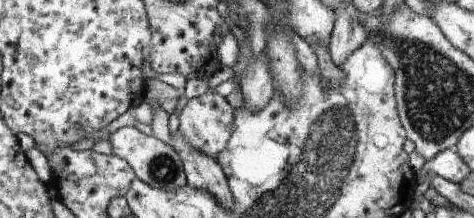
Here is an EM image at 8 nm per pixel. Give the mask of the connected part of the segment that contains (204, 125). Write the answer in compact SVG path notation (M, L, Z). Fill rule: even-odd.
M215 92L204 93L189 99L187 104L178 112L180 122L178 132L195 150L216 159L220 152L228 146L234 130L234 122L233 108L225 97Z

